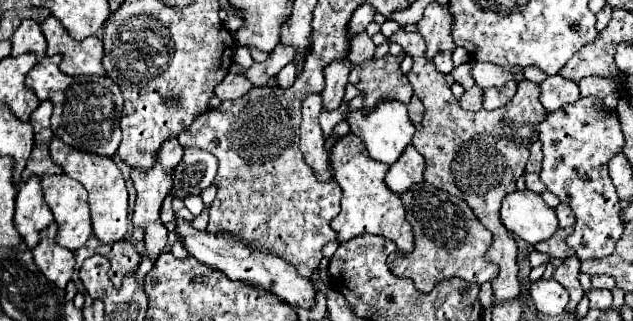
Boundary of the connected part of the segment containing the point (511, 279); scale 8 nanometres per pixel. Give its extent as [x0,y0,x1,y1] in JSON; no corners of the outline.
[389,30,545,302]

